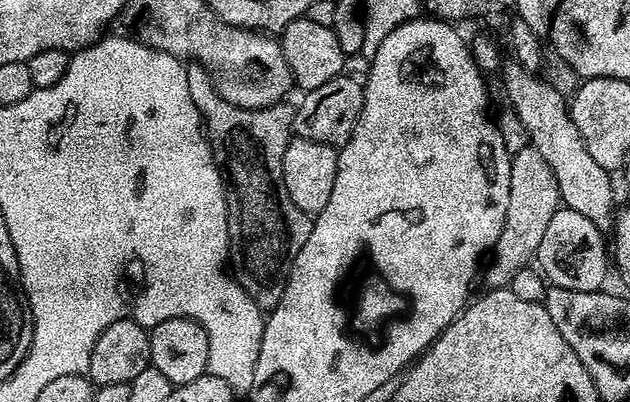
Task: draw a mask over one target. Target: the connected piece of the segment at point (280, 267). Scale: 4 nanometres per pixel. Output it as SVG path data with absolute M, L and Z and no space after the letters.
M189 64L187 71L190 99L194 99L194 107L198 107L208 144L212 146L212 160L216 162L220 178L224 180L224 196L228 199L228 261L231 276L243 287L246 295L254 299L259 309L270 311L278 299L282 299L288 272L292 270L298 251L302 251L302 243L310 239L312 230L313 218L294 207L294 199L286 195L286 183L282 179L282 155L286 155L296 114L288 103L267 105L261 109L238 107L218 95L210 75L201 65Z

